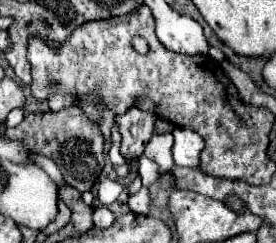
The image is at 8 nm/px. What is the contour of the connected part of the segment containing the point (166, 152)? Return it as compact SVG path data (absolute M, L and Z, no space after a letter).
M154 134L152 140L146 144L144 154L158 164L160 176L170 172L174 166L172 160L172 134Z

